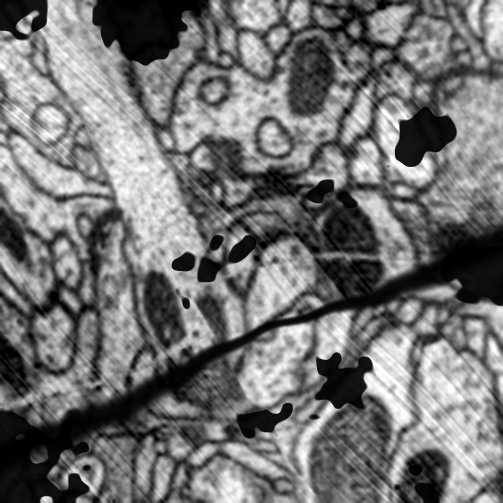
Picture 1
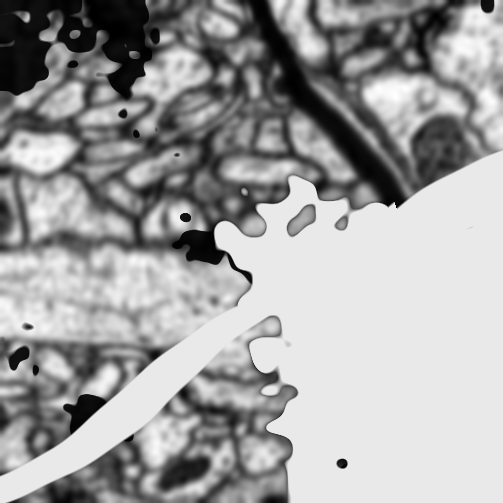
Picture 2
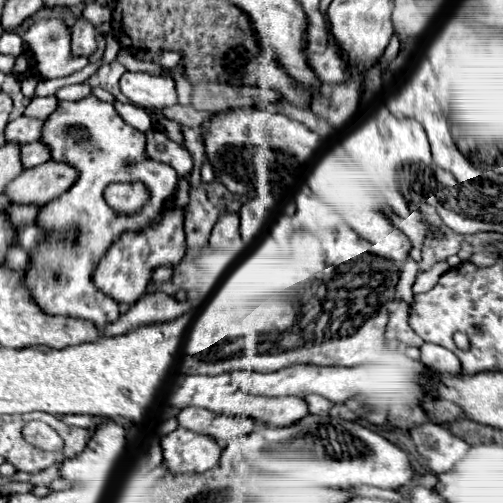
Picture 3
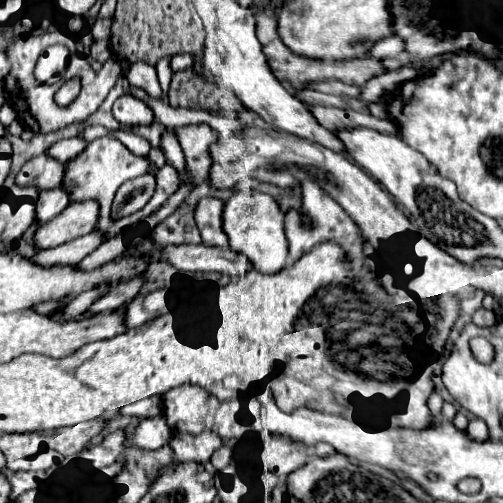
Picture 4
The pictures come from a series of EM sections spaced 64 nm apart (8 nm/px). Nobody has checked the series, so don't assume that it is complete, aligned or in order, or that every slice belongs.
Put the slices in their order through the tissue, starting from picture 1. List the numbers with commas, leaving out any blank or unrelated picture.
1, 3, 2, 4

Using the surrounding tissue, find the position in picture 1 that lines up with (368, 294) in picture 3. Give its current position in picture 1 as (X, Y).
(224, 406)

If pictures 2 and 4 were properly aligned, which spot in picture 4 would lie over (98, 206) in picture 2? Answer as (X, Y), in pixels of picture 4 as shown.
(58, 332)

